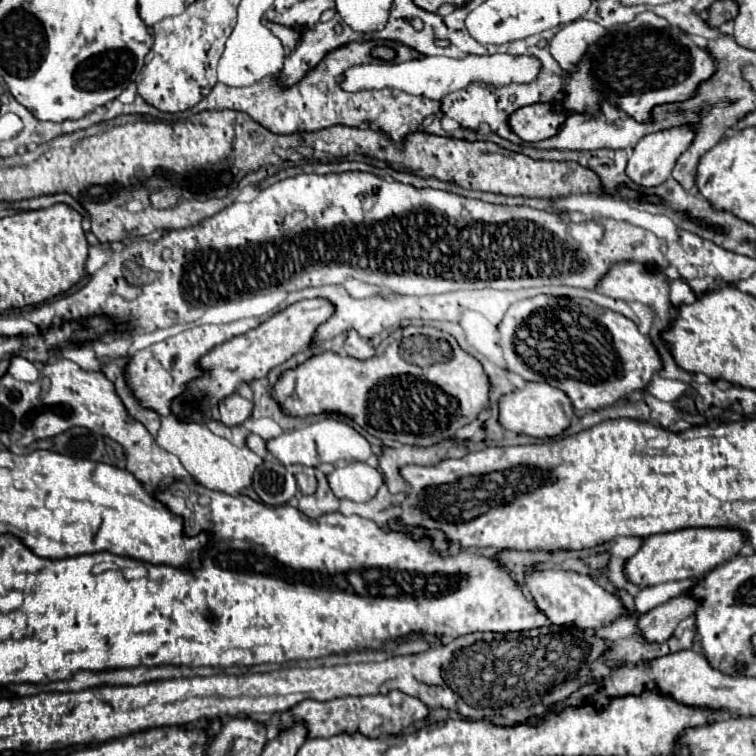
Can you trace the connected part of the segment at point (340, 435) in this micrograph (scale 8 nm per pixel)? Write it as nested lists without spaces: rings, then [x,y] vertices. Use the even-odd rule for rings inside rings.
[[[324,418],[324,420],[314,422],[314,424],[310,424],[306,428],[300,428],[300,430],[284,432],[282,436],[268,440],[268,450],[284,466],[304,464],[304,466],[314,466],[314,468],[318,464],[324,464],[324,462],[336,464],[340,460],[346,460],[346,462],[362,460],[362,462],[366,462],[372,454],[370,444],[362,434],[358,434],[346,422],[338,422],[338,420],[332,420],[332,418]]]

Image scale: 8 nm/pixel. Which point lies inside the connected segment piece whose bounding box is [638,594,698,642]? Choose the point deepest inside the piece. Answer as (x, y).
(658, 625)

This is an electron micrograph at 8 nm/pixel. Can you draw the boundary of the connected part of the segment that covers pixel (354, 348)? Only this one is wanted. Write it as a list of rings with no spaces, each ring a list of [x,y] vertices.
[[[348,330],[348,338],[344,342],[344,352],[352,358],[360,358],[366,360],[374,354],[374,346],[370,346],[368,342],[364,342],[356,330]]]

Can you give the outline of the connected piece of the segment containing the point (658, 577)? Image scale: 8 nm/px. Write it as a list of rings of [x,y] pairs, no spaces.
[[[694,528],[694,530],[674,530],[670,534],[654,534],[644,540],[642,548],[628,558],[626,562],[626,576],[630,582],[646,588],[646,586],[656,586],[672,580],[684,580],[684,578],[700,578],[706,572],[714,570],[714,566],[720,566],[728,562],[732,556],[738,556],[740,548],[746,544],[746,534],[742,530],[726,530],[726,528]]]

